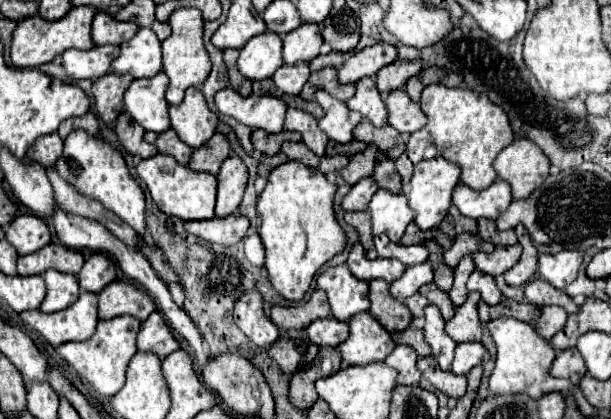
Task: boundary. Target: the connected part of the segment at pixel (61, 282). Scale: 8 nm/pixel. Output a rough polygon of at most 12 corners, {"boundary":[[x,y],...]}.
{"boundary":[[48,270],[42,312],[64,310],[80,296],[76,276]]}

